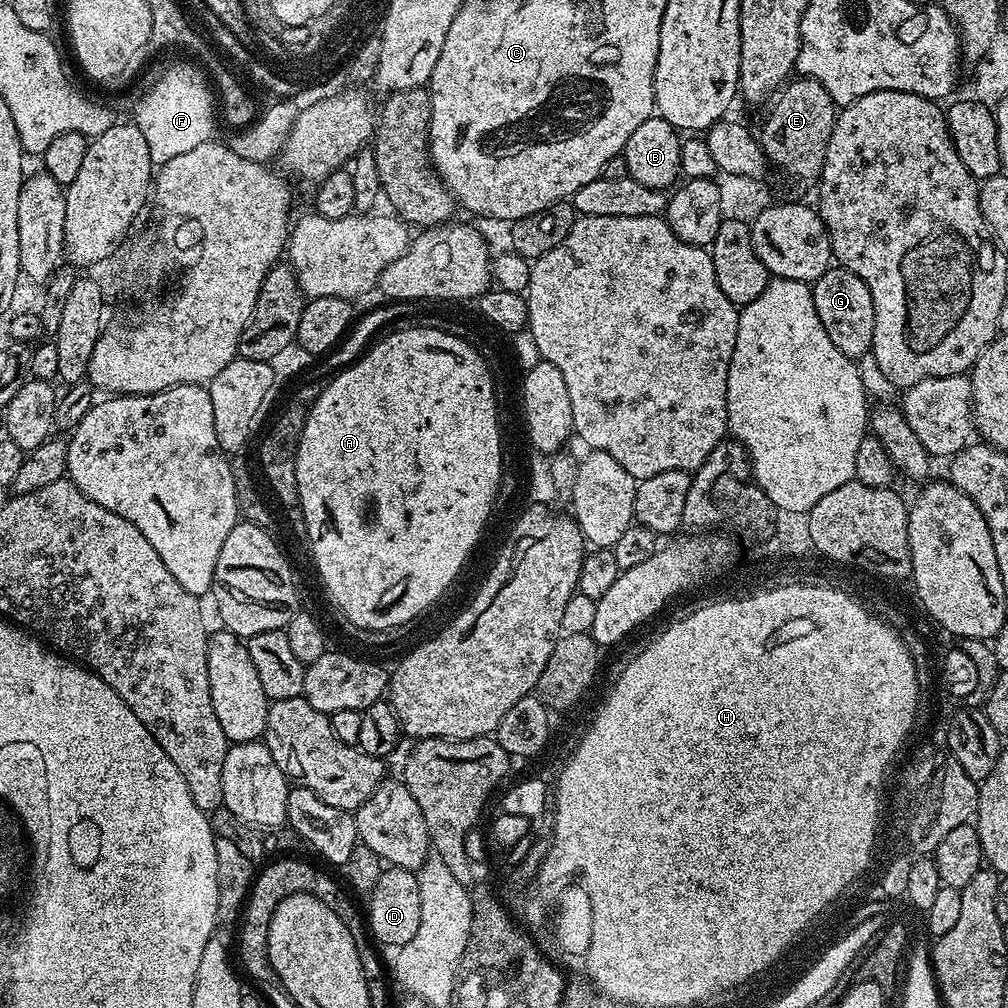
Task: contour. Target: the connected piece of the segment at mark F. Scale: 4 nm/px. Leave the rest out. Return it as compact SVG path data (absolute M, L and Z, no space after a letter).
M176 64L168 68L152 84L152 89L136 104L134 123L142 135L146 137L146 146L150 146L150 158L153 165L159 166L170 162L170 158L178 158L178 154L186 154L186 150L194 150L194 146L202 146L202 142L213 139L216 128L217 109L214 106L214 92L208 89L204 76L192 64Z

